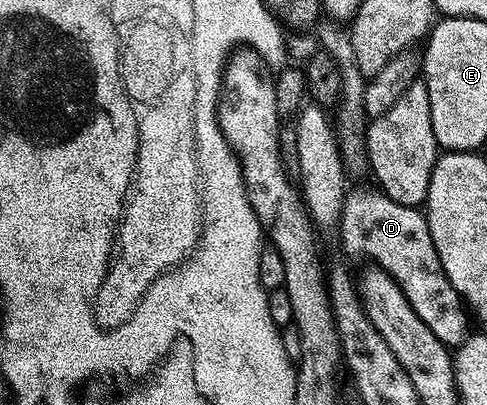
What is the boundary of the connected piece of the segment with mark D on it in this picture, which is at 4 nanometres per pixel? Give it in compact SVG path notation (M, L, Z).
M352 189L344 199L339 229L345 253L357 255L360 259L373 259L372 263L377 268L389 274L401 287L414 313L430 327L430 333L434 333L438 341L455 349L468 338L469 312L462 296L456 292L454 285L450 285L450 277L446 277L442 261L438 261L438 249L434 249L434 237L430 237L428 216L420 207L398 205L398 201L379 189Z

